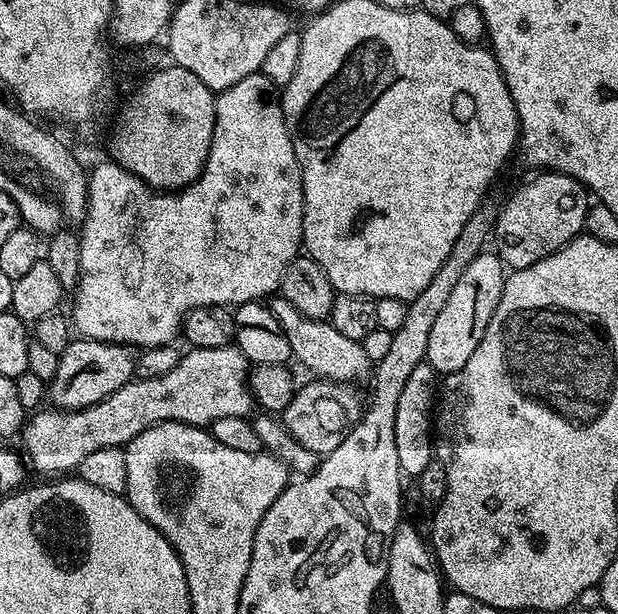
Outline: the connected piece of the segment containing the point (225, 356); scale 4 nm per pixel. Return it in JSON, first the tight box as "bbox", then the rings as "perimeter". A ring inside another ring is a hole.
{"bbox":[20,347,256,474],"perimeter":[[[238,347],[190,348],[176,367],[162,377],[135,378],[92,406],[73,410],[50,406],[35,411],[21,431],[20,441],[25,459],[33,471],[35,468],[38,472],[70,474],[78,469],[88,454],[92,454],[92,450],[122,448],[136,438],[136,434],[162,420],[209,426],[216,418],[249,417],[255,408],[256,401],[248,379],[248,361]]]}

